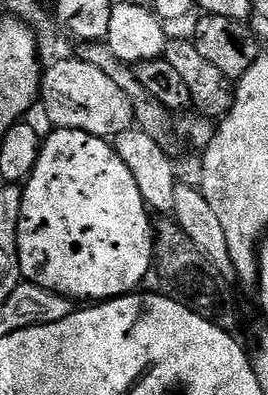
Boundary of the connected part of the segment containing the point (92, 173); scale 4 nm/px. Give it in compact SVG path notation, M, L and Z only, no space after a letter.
M54 129L50 138L42 141L42 149L38 153L38 162L24 182L22 190L22 218L18 224L18 262L22 268L22 276L31 285L44 287L50 293L59 293L75 303L101 303L111 301L114 297L125 297L135 292L146 276L151 276L154 259L155 226L150 225L151 210L141 197L140 189L133 179L132 172L124 165L113 144L107 138L88 135L88 131L75 129Z

